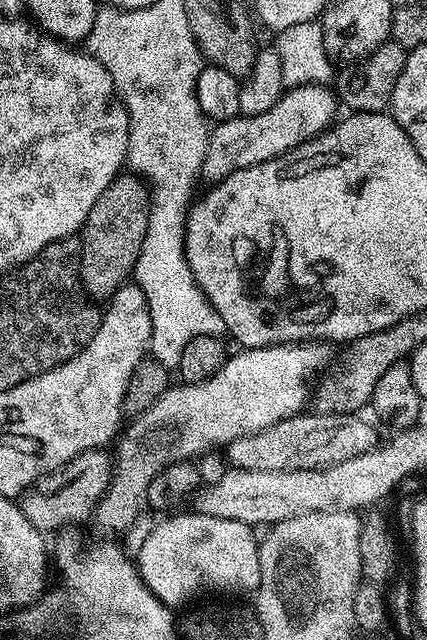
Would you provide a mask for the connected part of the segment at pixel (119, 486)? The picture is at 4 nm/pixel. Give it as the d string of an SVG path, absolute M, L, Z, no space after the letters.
M322 340L265 346L255 350L242 348L237 351L239 354L231 353L226 363L208 380L171 385L170 389L164 392L164 396L160 396L160 400L152 404L152 408L137 415L131 421L134 423L130 427L127 425L117 435L116 445L113 447L115 450L112 450L114 474L110 477L110 487L102 495L93 512L93 521L98 521L99 528L110 534L118 534L121 530L128 529L137 520L142 506L144 510L146 493L154 478L175 462L197 459L215 448L229 446L232 440L240 436L255 434L280 420L290 418L293 414L303 413L307 409L316 376L321 375L331 365L329 349L331 350L331 347Z

